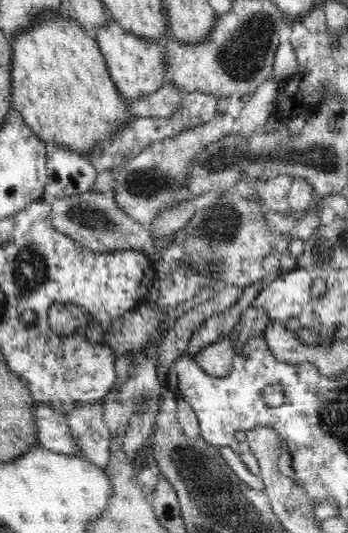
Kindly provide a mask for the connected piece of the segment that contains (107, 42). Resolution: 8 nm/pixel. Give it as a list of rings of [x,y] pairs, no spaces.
[[[109,17],[109,22],[105,27],[100,27],[94,34],[94,38],[105,57],[107,68],[111,73],[111,79],[117,85],[119,93],[123,98],[143,98],[145,94],[153,94],[167,82],[165,74],[165,47],[154,40],[147,40],[135,34],[131,34],[123,29],[116,20]]]

